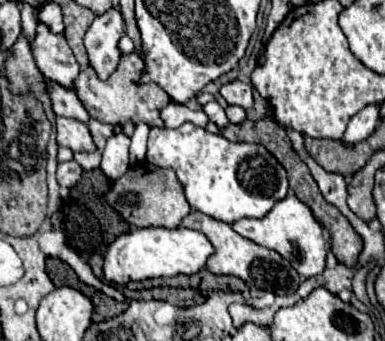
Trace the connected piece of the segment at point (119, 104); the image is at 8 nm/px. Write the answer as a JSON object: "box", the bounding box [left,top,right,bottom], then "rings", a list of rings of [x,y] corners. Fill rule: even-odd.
{"box":[65,23,171,125],"rings":[[[75,23],[77,27],[73,27],[73,35],[69,31],[65,31],[65,38],[72,49],[81,71],[77,75],[77,79],[73,81],[73,89],[79,97],[79,101],[83,103],[83,107],[87,109],[87,113],[93,117],[93,119],[99,119],[99,121],[105,121],[105,123],[125,123],[125,121],[145,121],[147,125],[163,125],[161,119],[159,119],[159,111],[171,101],[169,95],[157,85],[157,83],[141,83],[141,75],[143,75],[143,59],[139,57],[137,53],[122,54],[121,63],[119,63],[119,69],[107,79],[107,81],[99,81],[93,67],[89,67],[89,59],[85,55],[85,47],[83,44],[83,38],[86,30],[89,28],[87,25],[81,25],[79,29],[79,23]]]}

